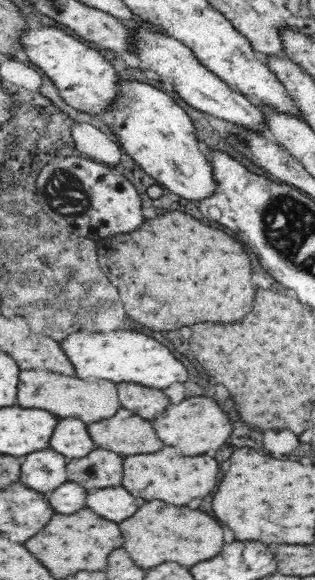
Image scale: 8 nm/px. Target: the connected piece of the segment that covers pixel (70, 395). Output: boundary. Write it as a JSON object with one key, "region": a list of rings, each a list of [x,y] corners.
{"region":[[[23,371],[19,375],[19,391],[17,393],[21,407],[35,407],[35,409],[47,409],[57,417],[77,417],[85,423],[109,419],[119,409],[119,397],[117,389],[111,381],[83,381],[77,377],[59,375],[51,371]]]}

